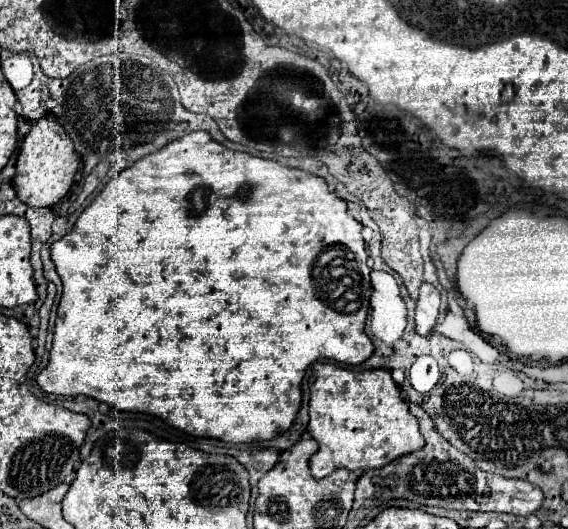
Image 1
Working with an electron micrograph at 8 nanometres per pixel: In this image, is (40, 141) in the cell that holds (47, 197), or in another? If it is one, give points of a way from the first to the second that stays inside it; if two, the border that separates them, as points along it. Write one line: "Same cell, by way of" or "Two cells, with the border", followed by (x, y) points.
Same cell, by way of (49, 175)

